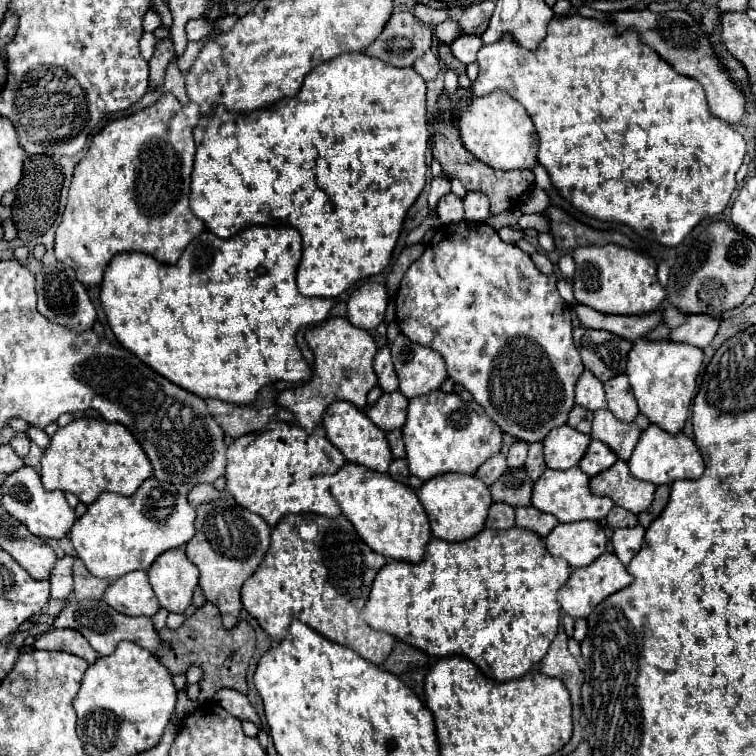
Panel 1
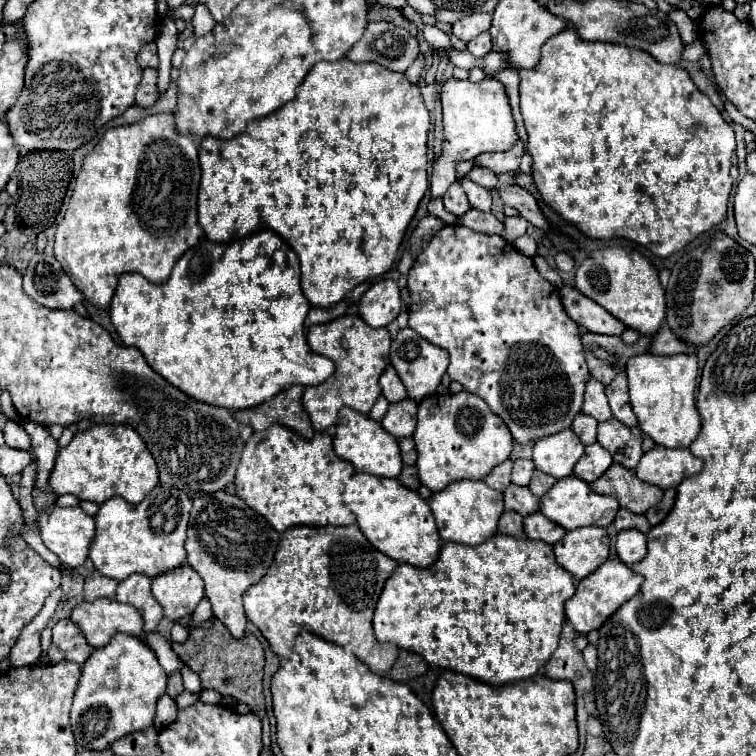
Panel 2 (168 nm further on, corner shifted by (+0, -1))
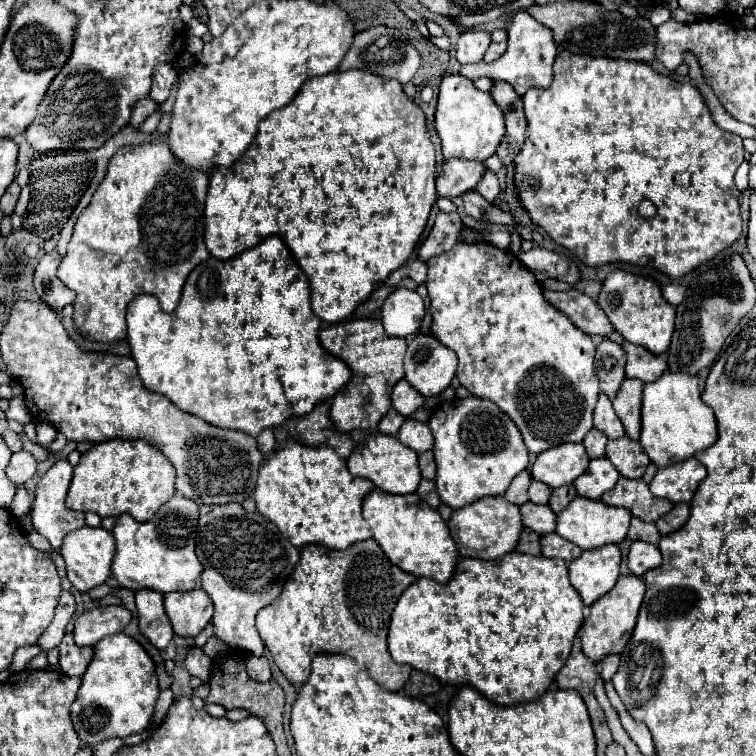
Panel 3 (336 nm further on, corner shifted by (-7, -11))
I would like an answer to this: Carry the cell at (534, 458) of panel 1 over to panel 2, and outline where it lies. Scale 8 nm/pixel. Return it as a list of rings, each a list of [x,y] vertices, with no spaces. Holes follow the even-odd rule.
[[[534,470],[528,488],[530,488],[530,492],[532,492],[534,496],[542,496],[542,494],[546,494],[546,490],[548,490],[554,482],[556,482],[556,478],[552,478],[552,476],[548,476],[548,474],[540,472],[540,470]]]

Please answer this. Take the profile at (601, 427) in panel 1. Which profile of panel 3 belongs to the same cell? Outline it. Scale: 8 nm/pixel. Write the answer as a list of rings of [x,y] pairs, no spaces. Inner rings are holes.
[[[627,436],[609,440],[607,458],[625,478],[641,478],[645,468],[649,466],[649,456],[643,452],[643,448],[635,440]]]

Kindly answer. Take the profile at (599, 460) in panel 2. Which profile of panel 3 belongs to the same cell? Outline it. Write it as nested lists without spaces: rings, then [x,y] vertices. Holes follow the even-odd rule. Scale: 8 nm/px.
[[[595,458],[589,462],[589,468],[583,476],[579,476],[573,484],[577,488],[577,494],[591,500],[601,500],[601,496],[615,486],[619,480],[617,468],[607,458]]]

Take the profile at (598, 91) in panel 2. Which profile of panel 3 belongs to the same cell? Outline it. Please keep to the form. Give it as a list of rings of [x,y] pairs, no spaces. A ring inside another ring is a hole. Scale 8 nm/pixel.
[[[561,52],[561,54],[557,56],[555,64],[553,64],[553,70],[555,70],[553,84],[551,84],[547,90],[543,90],[543,88],[531,88],[531,90],[523,96],[523,106],[525,106],[525,116],[527,116],[527,138],[525,138],[523,150],[515,156],[515,188],[517,188],[517,196],[519,196],[519,202],[521,202],[521,206],[527,210],[527,214],[529,214],[529,218],[531,218],[533,224],[541,226],[559,246],[565,246],[565,248],[571,250],[581,262],[585,262],[585,264],[589,264],[589,266],[601,266],[601,264],[607,264],[607,262],[629,262],[629,264],[637,264],[637,266],[653,264],[659,272],[667,274],[669,278],[681,278],[681,276],[689,274],[689,272],[695,270],[697,266],[701,266],[701,264],[709,262],[711,258],[715,258],[721,250],[729,248],[729,246],[741,236],[741,214],[739,214],[739,200],[737,200],[737,198],[739,198],[739,190],[737,190],[737,186],[735,186],[735,182],[733,182],[733,176],[735,176],[735,170],[739,168],[739,164],[745,160],[745,158],[743,158],[745,150],[743,150],[743,144],[741,144],[741,138],[739,138],[739,136],[721,130],[721,128],[713,122],[709,108],[705,106],[705,102],[703,102],[699,90],[697,90],[693,84],[689,84],[689,82],[683,84],[683,82],[677,82],[677,80],[673,80],[673,78],[669,78],[669,76],[657,74],[657,72],[655,72],[649,64],[645,64],[645,62],[629,62],[629,60],[615,60],[615,58],[603,58],[603,56],[579,56],[579,54],[571,54],[571,52]],[[641,200],[651,200],[651,202],[655,204],[657,214],[655,214],[653,218],[645,218],[645,216],[639,214],[639,204],[641,204]]]

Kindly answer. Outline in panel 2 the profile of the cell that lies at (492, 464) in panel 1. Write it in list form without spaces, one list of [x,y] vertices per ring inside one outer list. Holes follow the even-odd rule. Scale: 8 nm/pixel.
[[[506,460],[506,462],[494,466],[492,472],[484,478],[484,482],[486,482],[490,488],[494,488],[494,490],[504,492],[506,486],[510,484],[510,470],[512,470],[512,460]]]

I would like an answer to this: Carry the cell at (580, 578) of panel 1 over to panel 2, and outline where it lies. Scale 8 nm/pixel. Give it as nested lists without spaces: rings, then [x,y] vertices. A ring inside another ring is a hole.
[[[608,560],[602,566],[598,566],[596,572],[588,574],[584,580],[578,582],[574,596],[566,602],[566,618],[574,626],[578,634],[588,634],[590,630],[598,630],[602,622],[614,614],[628,598],[632,598],[644,578],[640,574],[634,574],[624,562],[620,560]]]

